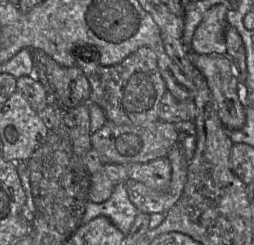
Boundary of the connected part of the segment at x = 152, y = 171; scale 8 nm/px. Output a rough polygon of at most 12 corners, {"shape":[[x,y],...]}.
{"shape":[[166,157],[125,164],[129,178],[166,190],[171,164]]}

